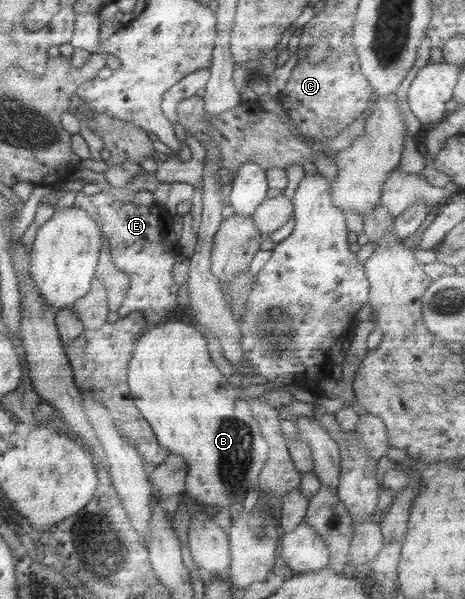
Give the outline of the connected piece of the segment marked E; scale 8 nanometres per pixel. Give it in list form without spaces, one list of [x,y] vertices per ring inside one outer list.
[[[75,192],[72,206],[82,208],[96,222],[101,235],[108,241],[111,262],[120,273],[128,277],[128,288],[116,310],[119,318],[138,312],[147,327],[154,327],[171,319],[176,305],[177,287],[172,278],[172,265],[178,254],[177,237],[171,231],[173,216],[164,207],[134,206],[120,203],[110,192],[85,195]]]

